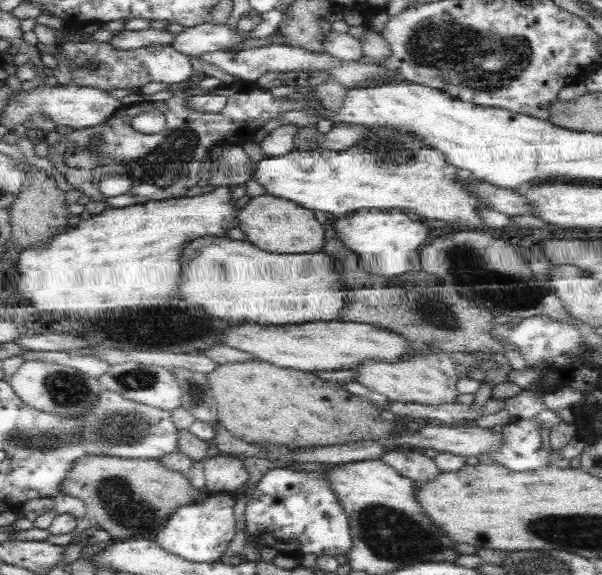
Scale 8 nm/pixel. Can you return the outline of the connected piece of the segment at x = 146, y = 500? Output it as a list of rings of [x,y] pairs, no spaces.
[[[90,454],[75,460],[70,472],[59,485],[58,492],[81,500],[86,508],[86,518],[93,521],[95,528],[103,529],[118,540],[149,538],[166,525],[167,518],[181,505],[197,500],[189,479],[181,471],[173,471],[165,463],[155,459],[121,458],[105,454]]]

